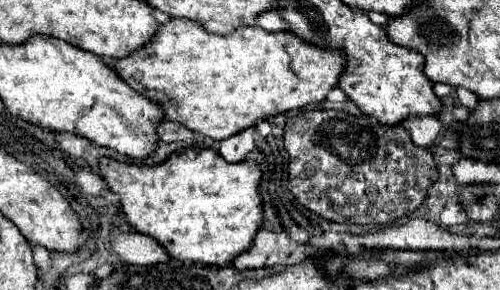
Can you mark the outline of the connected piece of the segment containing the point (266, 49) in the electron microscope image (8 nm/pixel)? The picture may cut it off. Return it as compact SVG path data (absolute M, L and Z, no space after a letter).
M171 18L169 22L161 24L153 38L139 50L125 58L113 60L111 68L121 76L131 76L145 88L165 92L185 118L185 126L189 130L213 140L225 140L243 128L253 126L257 120L325 100L327 92L335 88L343 66L345 60L339 50L307 46L307 42L297 42L297 38L293 38L289 32L265 32L257 26L239 26L231 34L219 36L205 32L193 20Z

